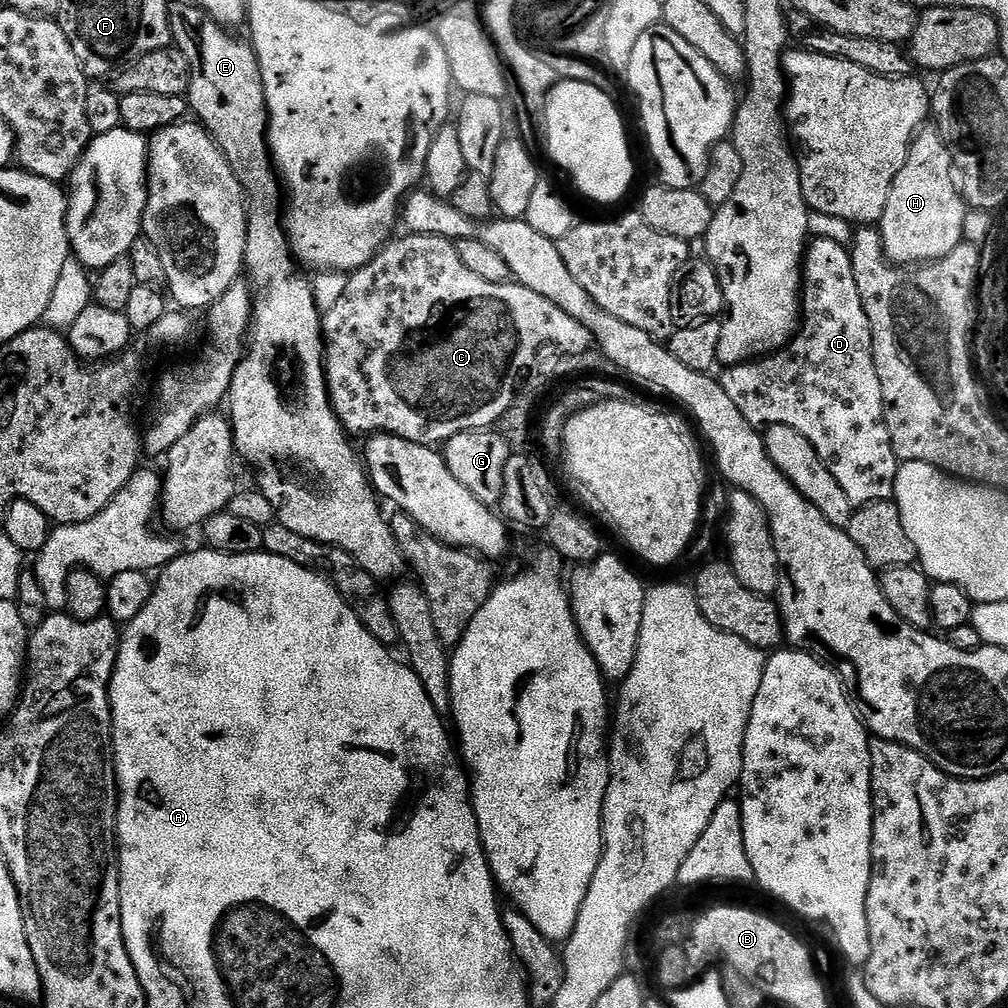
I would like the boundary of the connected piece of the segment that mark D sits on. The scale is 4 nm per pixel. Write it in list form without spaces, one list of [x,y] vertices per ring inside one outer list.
[[[813,239],[807,245],[804,263],[802,265],[802,323],[793,336],[792,341],[778,352],[771,352],[769,356],[761,356],[758,360],[749,360],[747,364],[733,364],[724,373],[719,373],[718,379],[722,390],[726,390],[734,406],[738,406],[742,418],[750,422],[757,430],[763,430],[770,426],[790,426],[798,430],[810,446],[822,458],[826,470],[834,474],[834,482],[842,486],[842,494],[850,498],[853,506],[869,504],[870,502],[882,502],[892,500],[896,495],[896,475],[901,466],[894,454],[894,446],[890,442],[890,430],[886,426],[884,417],[884,403],[882,402],[882,382],[878,382],[878,370],[874,366],[874,354],[872,353],[872,331],[870,330],[870,318],[866,318],[866,310],[862,310],[862,298],[858,294],[858,286],[854,283],[854,266],[852,265],[852,253],[845,245],[830,240]]]

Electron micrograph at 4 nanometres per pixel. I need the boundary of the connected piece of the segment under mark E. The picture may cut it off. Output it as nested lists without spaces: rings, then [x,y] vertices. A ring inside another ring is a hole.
[[[192,2],[171,5],[170,27],[172,44],[182,54],[186,54],[186,62],[190,62],[192,77],[186,99],[191,115],[204,125],[211,134],[212,141],[222,150],[226,162],[230,162],[230,170],[234,170],[242,186],[248,209],[244,272],[254,293],[252,323],[244,358],[234,372],[226,397],[226,412],[232,422],[232,437],[237,453],[241,457],[248,456],[249,462],[260,468],[272,468],[275,464],[297,464],[308,472],[316,472],[321,488],[287,484],[284,480],[264,480],[258,484],[259,491],[270,498],[270,506],[274,506],[276,511],[276,520],[286,526],[286,530],[302,534],[302,538],[346,550],[359,562],[362,570],[369,572],[377,582],[395,581],[399,577],[396,575],[406,568],[406,561],[389,517],[380,513],[380,504],[375,496],[377,493],[369,481],[365,465],[361,457],[360,460],[356,457],[351,444],[353,441],[341,426],[336,411],[332,409],[332,400],[328,397],[328,374],[324,371],[322,313],[314,302],[311,279],[307,275],[303,276],[305,273],[298,267],[292,248],[288,245],[288,236],[282,227],[282,184],[272,163],[272,153],[268,150],[268,103],[255,47],[247,39],[244,41],[231,36],[228,33],[231,31],[224,24],[209,18]],[[283,348],[296,355],[296,364],[300,367],[300,397],[296,404],[284,400],[280,393],[280,384],[276,381],[276,359]]]

